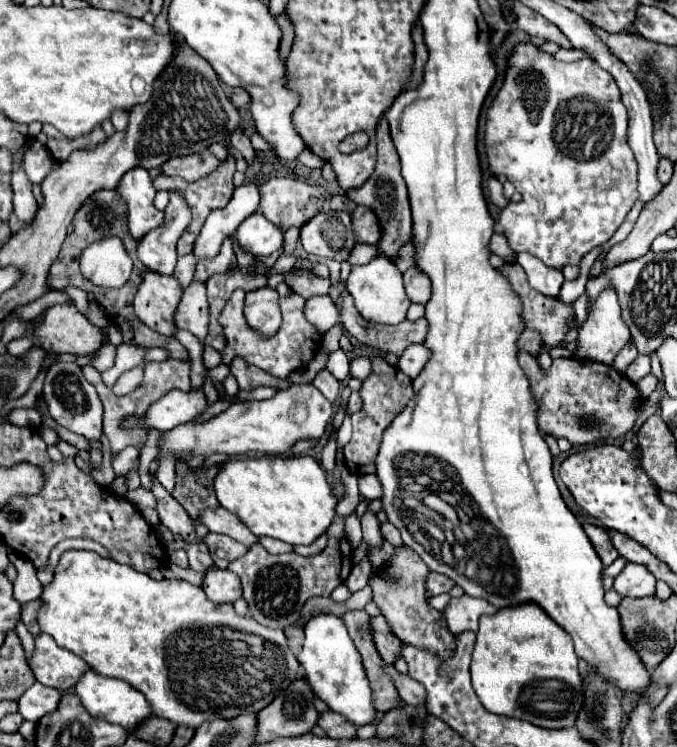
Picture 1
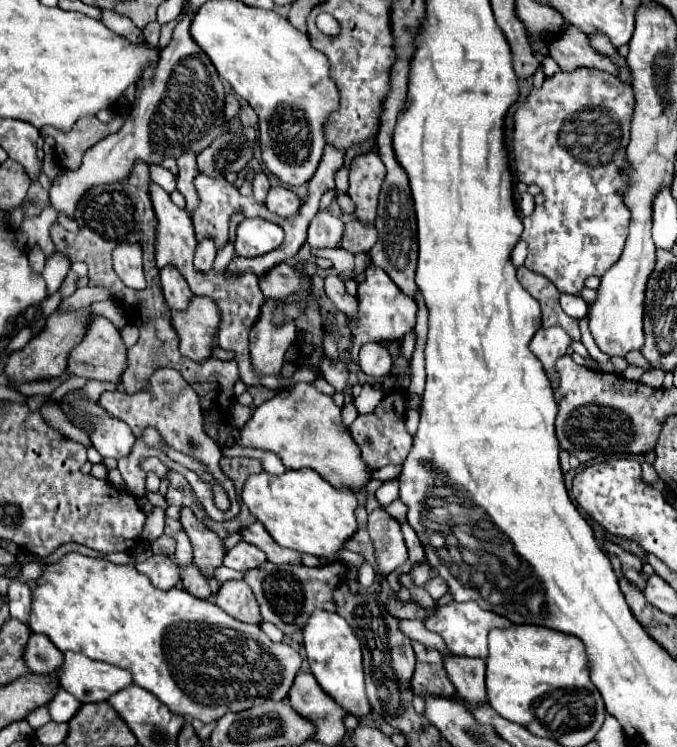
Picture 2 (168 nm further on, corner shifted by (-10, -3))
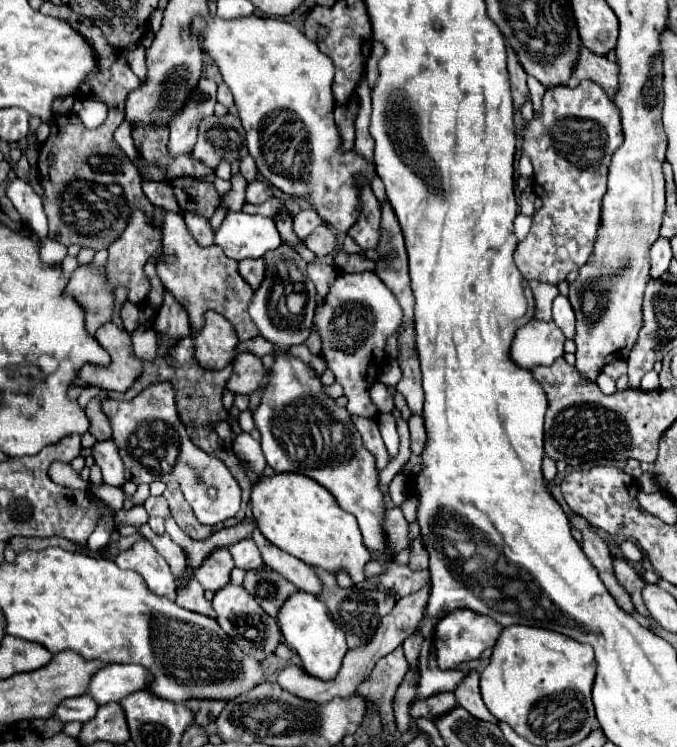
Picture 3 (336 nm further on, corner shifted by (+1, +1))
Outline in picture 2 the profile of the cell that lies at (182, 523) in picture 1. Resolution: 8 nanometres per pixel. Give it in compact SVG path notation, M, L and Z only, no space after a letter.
M181 506L179 522L183 524L183 528L185 528L185 532L191 540L195 566L199 566L209 576L213 576L213 570L217 566L221 566L221 560L223 560L223 554L225 554L221 538L217 534L213 534L211 530L207 530L203 526L203 522L199 522L187 506Z

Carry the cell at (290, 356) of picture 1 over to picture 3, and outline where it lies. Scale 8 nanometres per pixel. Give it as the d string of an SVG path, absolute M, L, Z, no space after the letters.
M166 212L164 214L164 226L162 226L162 250L164 256L156 264L158 278L162 280L164 288L180 302L180 306L188 312L192 334L196 334L204 324L204 314L208 310L216 310L226 320L236 326L236 332L240 334L240 340L246 340L246 318L248 316L248 302L254 294L254 290L240 278L236 266L236 260L230 260L222 254L218 246L200 248L188 228L184 226L182 214Z

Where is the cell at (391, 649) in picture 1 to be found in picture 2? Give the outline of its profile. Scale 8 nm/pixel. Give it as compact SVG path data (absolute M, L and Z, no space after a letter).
M411 640L411 646L417 656L417 666L415 666L415 672L411 678L411 688L423 696L429 696L429 694L451 696L451 694L455 694L455 688L445 674L441 654L437 650L427 650L417 640Z

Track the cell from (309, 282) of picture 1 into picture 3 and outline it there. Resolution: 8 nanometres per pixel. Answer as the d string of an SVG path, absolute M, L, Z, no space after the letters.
M240 260L238 262L238 272L240 276L256 290L256 286L260 286L260 282L264 280L264 260Z

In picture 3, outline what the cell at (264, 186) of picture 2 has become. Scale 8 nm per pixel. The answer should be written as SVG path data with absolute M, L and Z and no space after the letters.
M250 154L240 160L240 174L242 174L248 182L252 182L252 180L256 178L258 170L256 170L256 164L254 164L254 160L250 158Z

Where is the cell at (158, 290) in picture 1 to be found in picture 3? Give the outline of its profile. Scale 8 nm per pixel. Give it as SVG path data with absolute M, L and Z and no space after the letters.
M208 314L204 330L192 338L196 342L196 360L206 370L222 370L228 364L234 364L238 336L224 316Z

